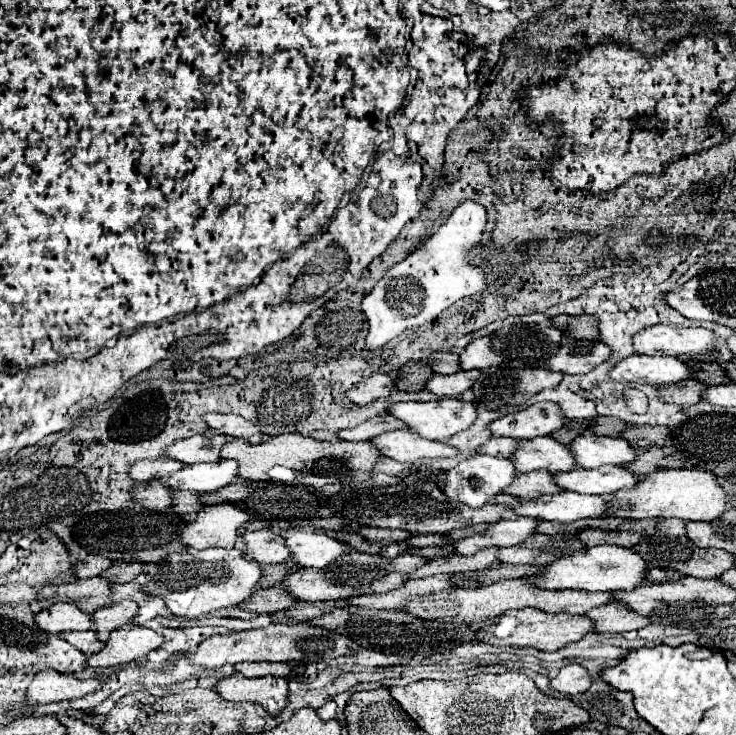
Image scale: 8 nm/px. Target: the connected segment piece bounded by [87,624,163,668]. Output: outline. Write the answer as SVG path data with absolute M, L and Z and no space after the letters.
M137 624L119 626L119 630L113 630L109 634L105 648L87 658L87 666L93 668L123 666L127 662L139 660L147 652L157 650L161 644L163 644L163 636L149 628L141 628Z

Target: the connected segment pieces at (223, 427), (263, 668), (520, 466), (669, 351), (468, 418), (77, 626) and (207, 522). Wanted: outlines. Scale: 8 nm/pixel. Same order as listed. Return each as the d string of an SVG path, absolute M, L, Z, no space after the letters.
M203 414L203 422L209 428L219 430L225 436L243 438L249 444L259 444L263 440L263 434L259 432L259 426L247 422L245 418L241 418L237 414Z
M241 662L235 664L235 670L247 678L259 678L259 676L289 676L289 664L271 664L271 662Z
M551 436L521 440L519 446L511 452L509 460L517 472L549 470L549 472L567 472L575 468L573 454L567 446L559 444Z
M649 326L635 334L633 348L637 354L649 356L679 356L701 354L713 350L713 332L705 328L679 326Z
M455 398L435 402L395 402L389 414L405 422L405 426L427 440L447 440L455 432L467 430L475 420L475 402Z
M59 602L35 614L35 624L45 632L65 632L65 630L91 630L91 616L83 614L77 606Z
M235 504L203 506L197 518L181 530L181 540L187 548L233 548L237 542L237 528L251 516Z

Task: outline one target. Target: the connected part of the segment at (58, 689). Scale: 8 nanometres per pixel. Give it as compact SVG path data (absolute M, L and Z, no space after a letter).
M43 670L35 674L33 682L27 690L27 700L37 704L47 702L59 702L59 700L71 700L81 698L93 690L99 690L103 686L103 676L95 676L91 680L77 680L67 674L59 674L55 670Z

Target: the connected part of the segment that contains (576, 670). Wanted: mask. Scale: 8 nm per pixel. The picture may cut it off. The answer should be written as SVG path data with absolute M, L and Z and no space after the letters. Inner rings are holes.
M567 664L559 670L559 674L551 680L551 690L563 694L563 696L575 696L579 692L585 692L591 686L591 676L587 668L581 664Z

